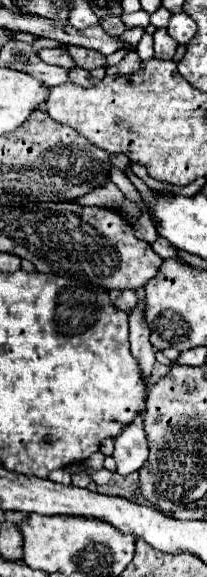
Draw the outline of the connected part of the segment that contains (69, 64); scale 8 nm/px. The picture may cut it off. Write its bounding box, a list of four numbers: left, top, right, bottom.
[38,48,76,68]

